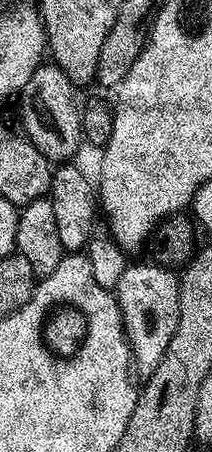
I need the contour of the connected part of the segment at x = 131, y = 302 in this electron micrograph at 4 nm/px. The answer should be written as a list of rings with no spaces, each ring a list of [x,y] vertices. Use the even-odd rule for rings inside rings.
[[[145,263],[146,265],[127,264],[126,270],[120,275],[119,283],[116,288],[116,296],[118,298],[118,306],[122,312],[122,326],[126,332],[126,342],[130,345],[130,355],[132,365],[135,370],[138,369],[142,375],[148,375],[152,371],[156,371],[156,367],[160,367],[160,359],[164,359],[164,351],[168,351],[168,343],[172,343],[172,335],[176,335],[176,323],[180,323],[180,295],[178,294],[179,274],[173,269],[166,269],[163,265],[155,265],[153,263]]]

